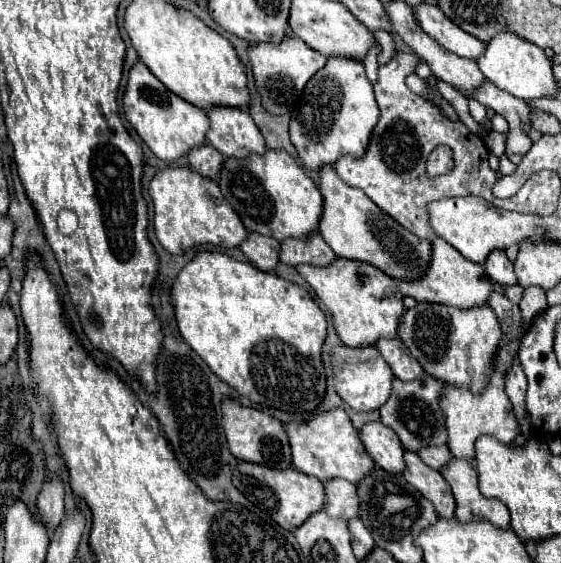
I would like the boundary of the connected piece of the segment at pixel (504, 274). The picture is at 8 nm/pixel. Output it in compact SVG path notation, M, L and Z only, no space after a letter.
M494 250L494 254L488 256L484 268L486 268L488 276L496 284L500 284L500 286L512 286L512 284L516 284L514 266L512 266L512 262L506 258L506 254L502 250Z

